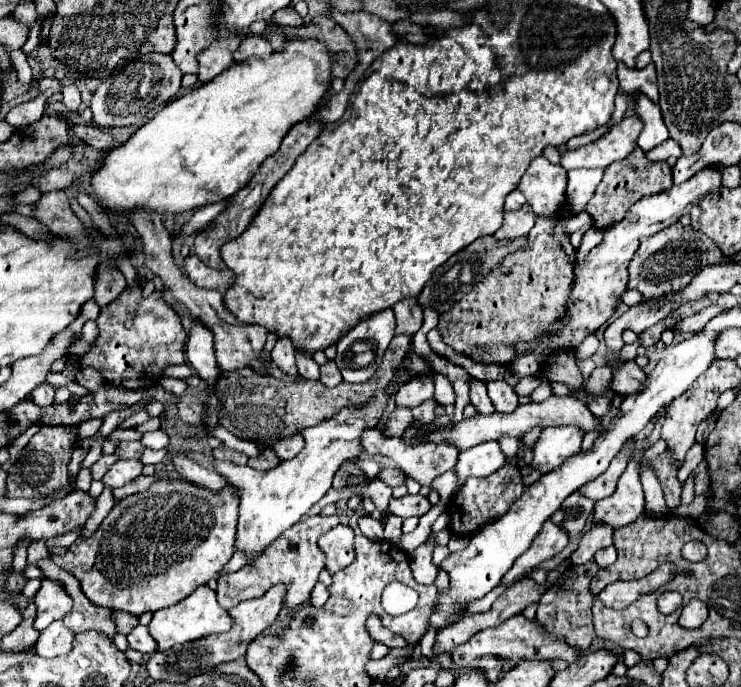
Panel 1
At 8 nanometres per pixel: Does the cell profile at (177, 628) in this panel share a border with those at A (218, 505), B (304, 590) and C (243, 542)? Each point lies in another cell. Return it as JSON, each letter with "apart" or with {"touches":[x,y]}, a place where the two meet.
{"A":{"touches":[180,600]},"B":{"touches":[218,602]},"C":"apart"}

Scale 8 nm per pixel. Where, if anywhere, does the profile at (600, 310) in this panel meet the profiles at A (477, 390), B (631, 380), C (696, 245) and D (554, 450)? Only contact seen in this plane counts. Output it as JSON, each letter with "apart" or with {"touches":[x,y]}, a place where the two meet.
{"A":"apart","B":"apart","C":{"touches":[637,248]},"D":"apart"}

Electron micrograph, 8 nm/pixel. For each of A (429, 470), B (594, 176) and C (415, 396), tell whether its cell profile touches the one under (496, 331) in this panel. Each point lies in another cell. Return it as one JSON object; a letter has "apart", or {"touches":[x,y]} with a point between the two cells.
{"A":"apart","B":{"touches":[572,205]},"C":"apart"}

